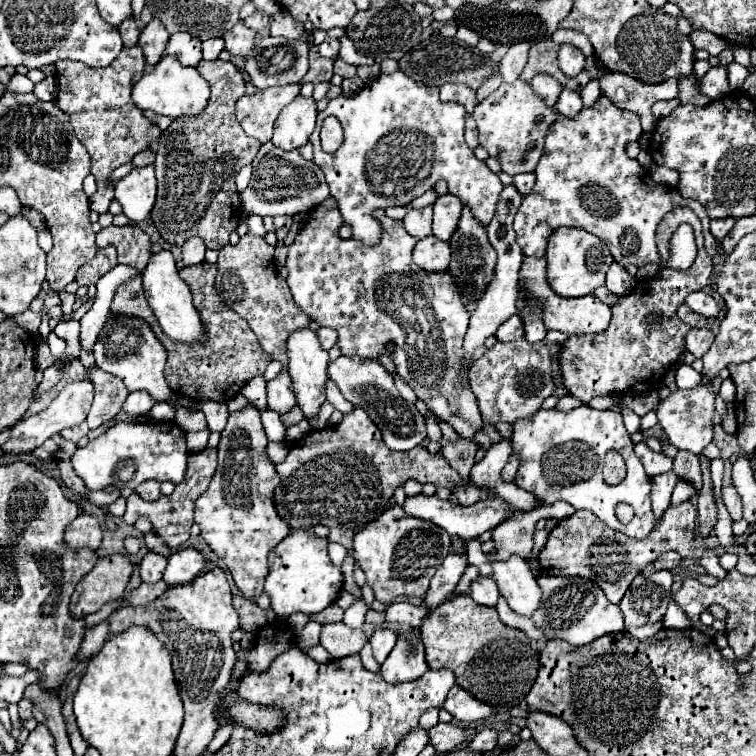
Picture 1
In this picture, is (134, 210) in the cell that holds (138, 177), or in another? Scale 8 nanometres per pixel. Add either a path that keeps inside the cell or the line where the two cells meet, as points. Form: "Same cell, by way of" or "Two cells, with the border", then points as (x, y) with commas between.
Same cell, by way of (138, 194)

